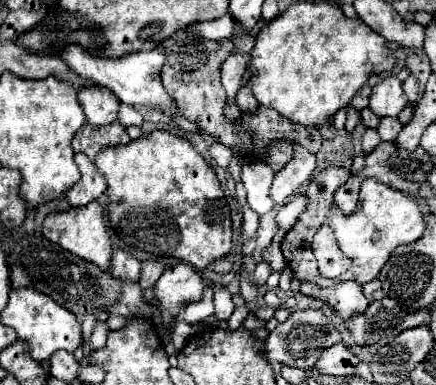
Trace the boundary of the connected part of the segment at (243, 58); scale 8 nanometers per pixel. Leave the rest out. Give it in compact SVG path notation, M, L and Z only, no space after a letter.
M231 54L223 66L221 66L221 84L227 90L229 98L235 98L235 94L241 88L241 82L247 69L247 54Z

